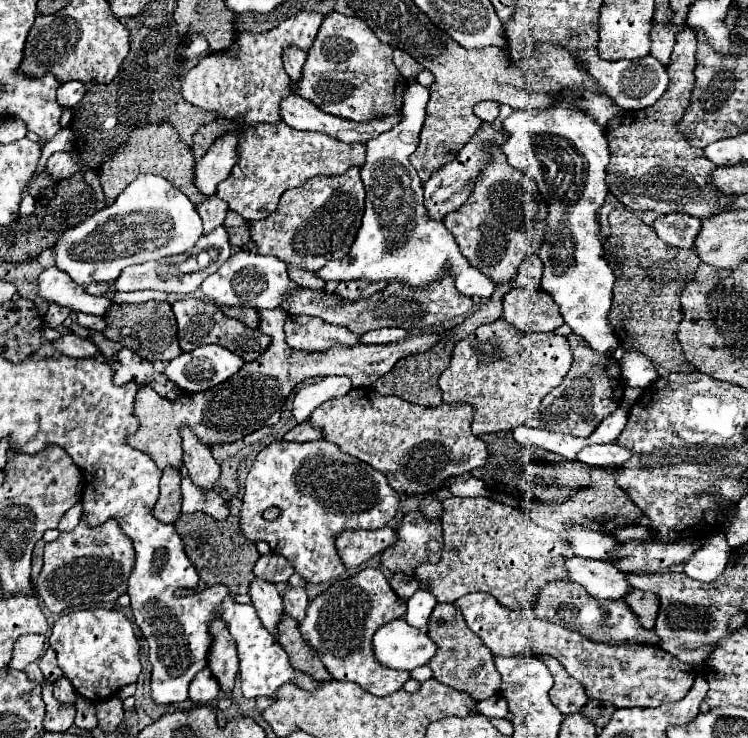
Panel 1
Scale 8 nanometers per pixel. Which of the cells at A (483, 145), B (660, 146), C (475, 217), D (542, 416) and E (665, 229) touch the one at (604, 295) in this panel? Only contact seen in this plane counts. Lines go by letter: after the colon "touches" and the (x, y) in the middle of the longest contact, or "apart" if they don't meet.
A: touches (508, 136)
B: touches (608, 161)
C: touches (538, 190)
D: touches (589, 346)
E: apart

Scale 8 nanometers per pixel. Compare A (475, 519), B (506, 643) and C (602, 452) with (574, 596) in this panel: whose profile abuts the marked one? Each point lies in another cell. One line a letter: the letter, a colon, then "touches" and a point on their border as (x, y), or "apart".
A: touches (544, 585)
B: touches (586, 636)
C: apart

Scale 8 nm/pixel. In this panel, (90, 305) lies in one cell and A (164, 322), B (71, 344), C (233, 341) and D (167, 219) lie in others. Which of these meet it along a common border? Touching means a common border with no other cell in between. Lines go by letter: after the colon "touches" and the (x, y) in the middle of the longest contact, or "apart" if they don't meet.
A: touches (107, 308)
B: apart
C: apart
D: touches (68, 275)

